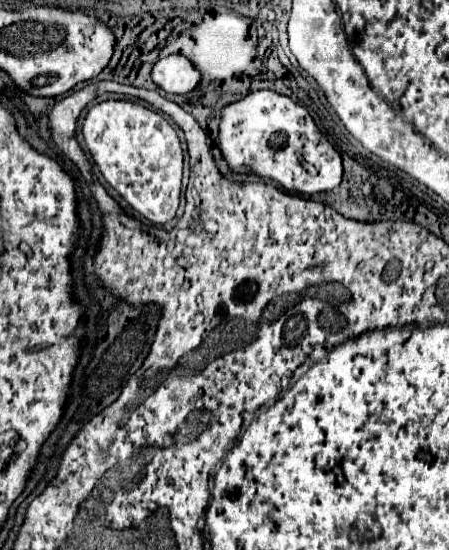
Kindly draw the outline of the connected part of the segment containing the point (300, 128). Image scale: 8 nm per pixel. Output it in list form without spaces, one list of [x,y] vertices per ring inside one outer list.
[[[269,89],[253,91],[221,109],[217,147],[235,173],[271,179],[291,193],[331,191],[343,177],[341,155],[319,133],[313,117],[289,97]]]

